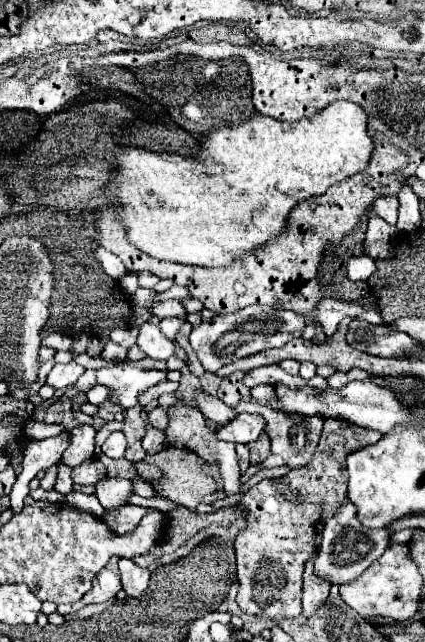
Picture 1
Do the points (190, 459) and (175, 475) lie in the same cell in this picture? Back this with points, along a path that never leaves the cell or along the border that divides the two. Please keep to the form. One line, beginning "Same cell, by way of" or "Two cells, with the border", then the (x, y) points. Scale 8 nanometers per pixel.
Same cell, by way of (182, 467)

